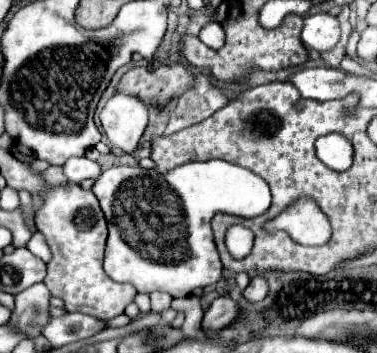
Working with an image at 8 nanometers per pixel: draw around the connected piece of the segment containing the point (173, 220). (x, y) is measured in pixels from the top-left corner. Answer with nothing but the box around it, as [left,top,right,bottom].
[93,160,271,298]

